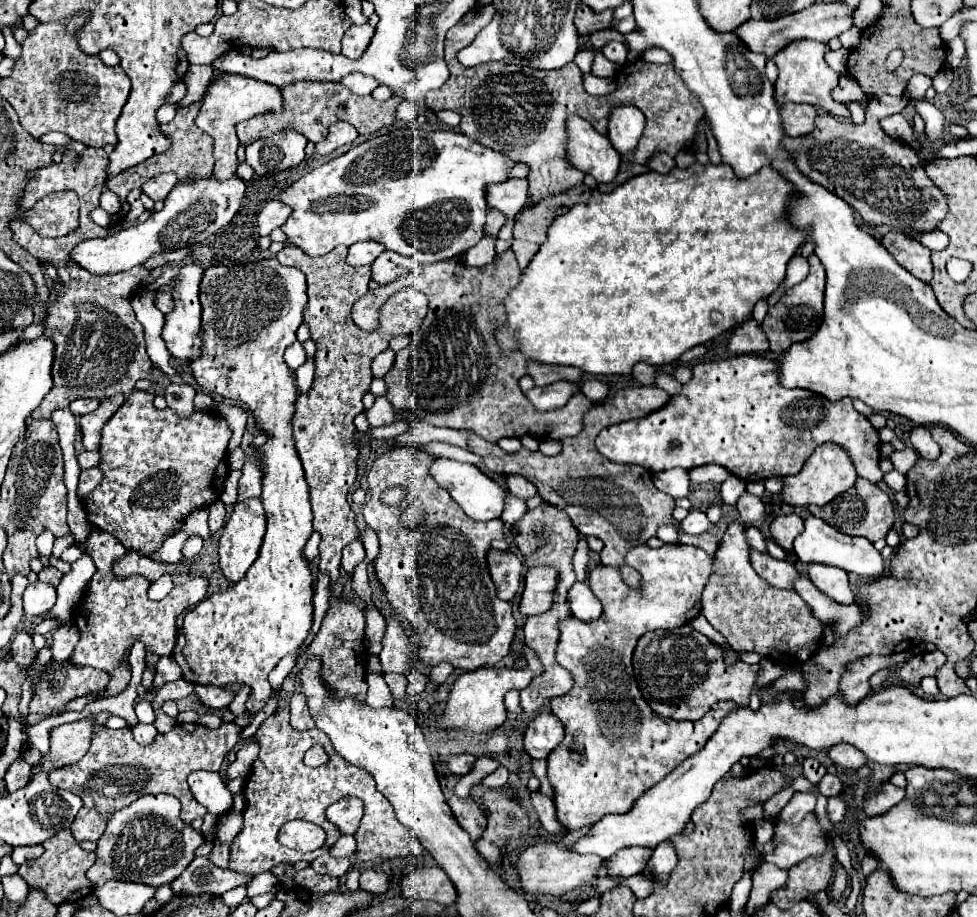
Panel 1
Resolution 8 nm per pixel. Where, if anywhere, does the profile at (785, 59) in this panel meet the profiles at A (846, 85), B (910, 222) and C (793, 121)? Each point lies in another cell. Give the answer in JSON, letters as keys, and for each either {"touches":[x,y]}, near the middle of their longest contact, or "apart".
{"A":{"touches":[833,91]},"B":{"touches":[836,116]},"C":{"touches":[798,103]}}

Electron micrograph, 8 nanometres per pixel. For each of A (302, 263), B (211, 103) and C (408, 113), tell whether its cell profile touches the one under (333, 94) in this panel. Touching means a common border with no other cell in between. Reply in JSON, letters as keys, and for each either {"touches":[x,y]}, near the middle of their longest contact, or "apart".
{"A":"apart","B":{"touches":[260,114]},"C":{"touches":[395,111]}}

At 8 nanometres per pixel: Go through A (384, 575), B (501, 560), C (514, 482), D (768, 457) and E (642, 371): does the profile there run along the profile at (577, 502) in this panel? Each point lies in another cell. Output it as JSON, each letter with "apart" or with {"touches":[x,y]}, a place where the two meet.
{"A":{"touches":[401,445]},"B":"apart","C":{"touches":[526,479]},"D":{"touches":[618,462]},"E":{"touches":[647,385]}}

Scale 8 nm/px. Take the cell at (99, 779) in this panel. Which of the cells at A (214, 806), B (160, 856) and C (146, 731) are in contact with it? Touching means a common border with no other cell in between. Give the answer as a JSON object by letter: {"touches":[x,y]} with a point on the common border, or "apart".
{"A":{"touches":[191,790]},"B":{"touches":[142,796]},"C":{"touches":[138,742]}}

